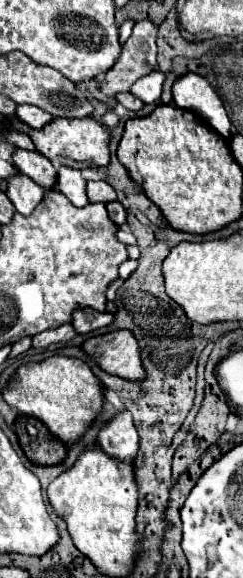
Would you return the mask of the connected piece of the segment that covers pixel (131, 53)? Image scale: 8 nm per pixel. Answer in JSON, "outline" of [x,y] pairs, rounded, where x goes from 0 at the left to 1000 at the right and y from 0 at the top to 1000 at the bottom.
{"outline":[[[580,35],[556,42],[547,59],[506,76],[498,100],[432,128],[416,142],[416,159],[440,166],[531,159],[539,149],[597,128],[613,128],[646,111],[646,42],[621,35]]]}

